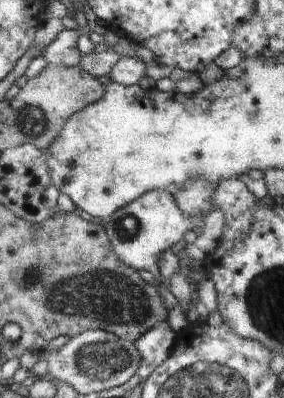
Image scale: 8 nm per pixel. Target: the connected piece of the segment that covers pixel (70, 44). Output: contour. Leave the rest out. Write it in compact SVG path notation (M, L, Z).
M81 30L63 31L56 41L53 41L46 51L44 57L50 65L66 65L66 67L81 66L84 54L82 53L79 41Z

